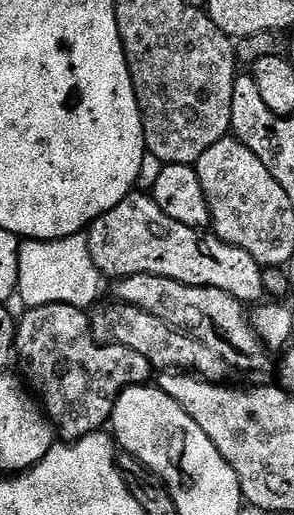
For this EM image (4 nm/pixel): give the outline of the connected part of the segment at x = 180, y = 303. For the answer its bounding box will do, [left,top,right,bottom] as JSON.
[114,274,272,371]

